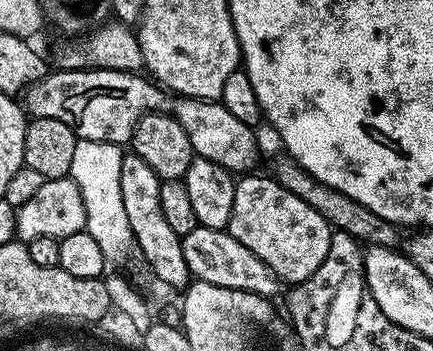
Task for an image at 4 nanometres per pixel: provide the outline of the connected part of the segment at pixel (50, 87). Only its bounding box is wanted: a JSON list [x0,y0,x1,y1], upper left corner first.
[22,68,164,147]

